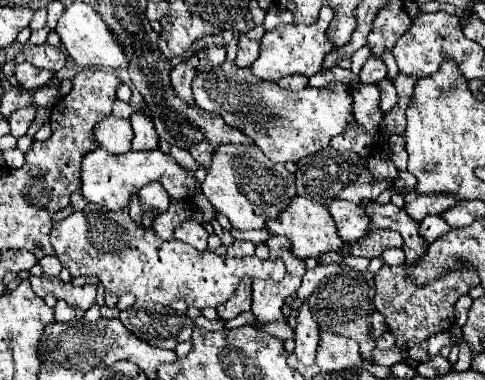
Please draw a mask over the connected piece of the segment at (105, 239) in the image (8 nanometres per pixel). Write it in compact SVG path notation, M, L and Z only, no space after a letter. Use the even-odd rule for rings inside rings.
M88 204L84 210L76 210L68 218L56 222L50 232L50 242L54 246L58 260L62 262L64 268L70 270L72 276L98 276L108 294L116 294L116 296L132 294L132 296L136 296L136 300L158 302L164 306L168 306L170 302L176 302L176 300L184 300L188 306L194 306L194 308L206 308L206 306L216 308L218 304L224 304L234 294L234 290L242 278L282 280L282 276L284 276L282 260L272 262L272 260L260 260L256 256L248 256L248 258L226 256L224 258L224 256L218 256L208 250L198 252L192 246L178 242L178 240L162 242L160 238L156 238L154 230L146 230L144 226L132 222L128 216L128 208L104 210L98 204Z

